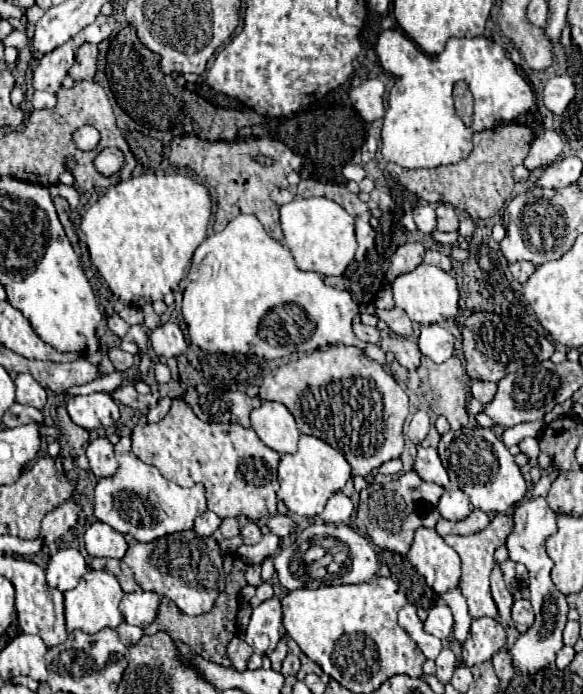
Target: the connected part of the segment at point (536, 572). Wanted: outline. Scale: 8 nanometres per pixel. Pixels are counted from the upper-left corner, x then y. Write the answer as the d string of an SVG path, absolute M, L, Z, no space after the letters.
M539 496L539 498L533 498L531 502L519 504L513 512L513 522L515 522L515 526L513 526L513 532L509 534L505 546L507 546L509 558L513 562L525 564L529 570L529 590L531 590L529 600L535 610L535 622L525 634L519 636L519 640L511 648L511 654L513 654L515 672L529 674L529 672L537 672L537 670L553 664L557 650L563 648L561 632L567 622L567 602L565 602L565 594L561 594L557 590L557 586L553 586L553 580L549 576L551 568L553 568L553 560L545 552L545 538L549 538L557 532L557 514L549 508L547 500L543 496Z

